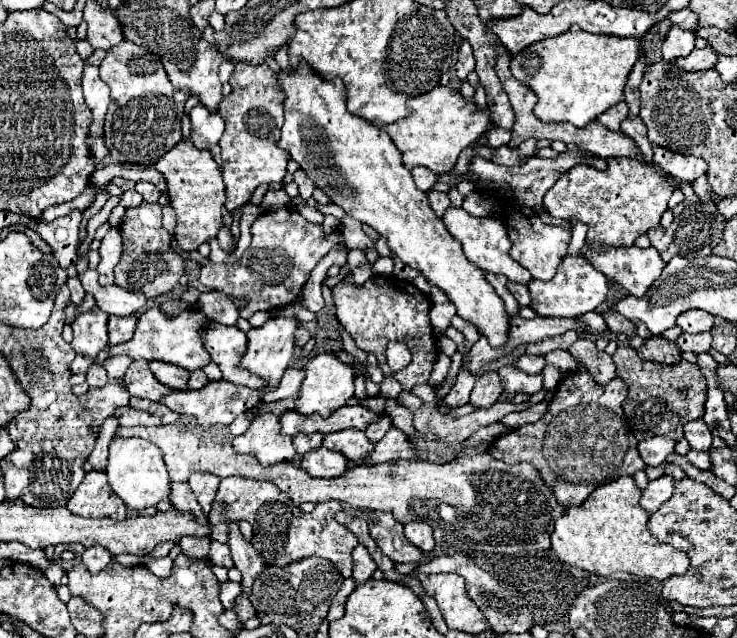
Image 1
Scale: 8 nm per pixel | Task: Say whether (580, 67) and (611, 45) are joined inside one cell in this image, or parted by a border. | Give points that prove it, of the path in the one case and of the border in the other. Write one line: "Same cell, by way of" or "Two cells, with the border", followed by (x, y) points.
Same cell, by way of (596, 55)

